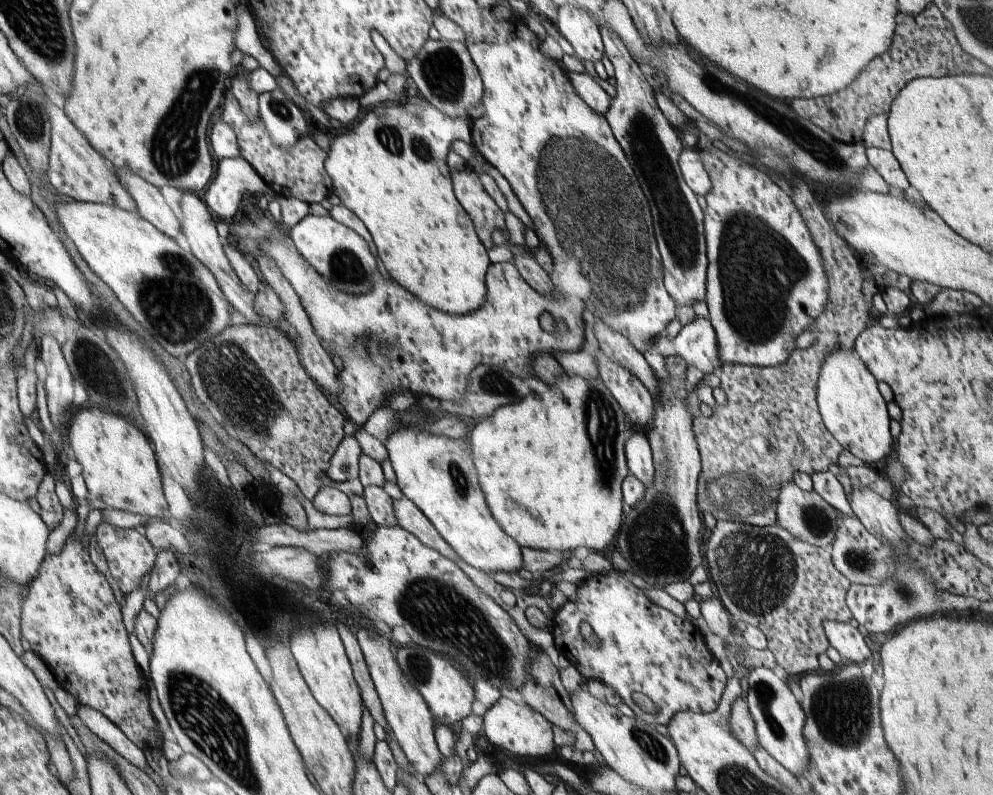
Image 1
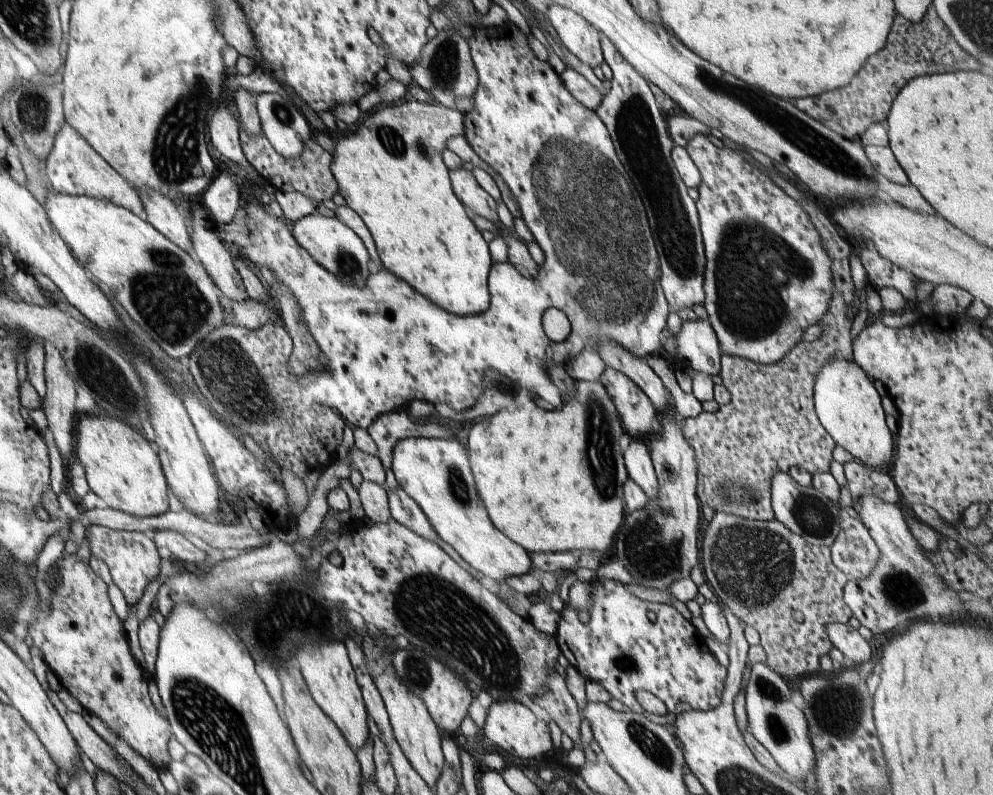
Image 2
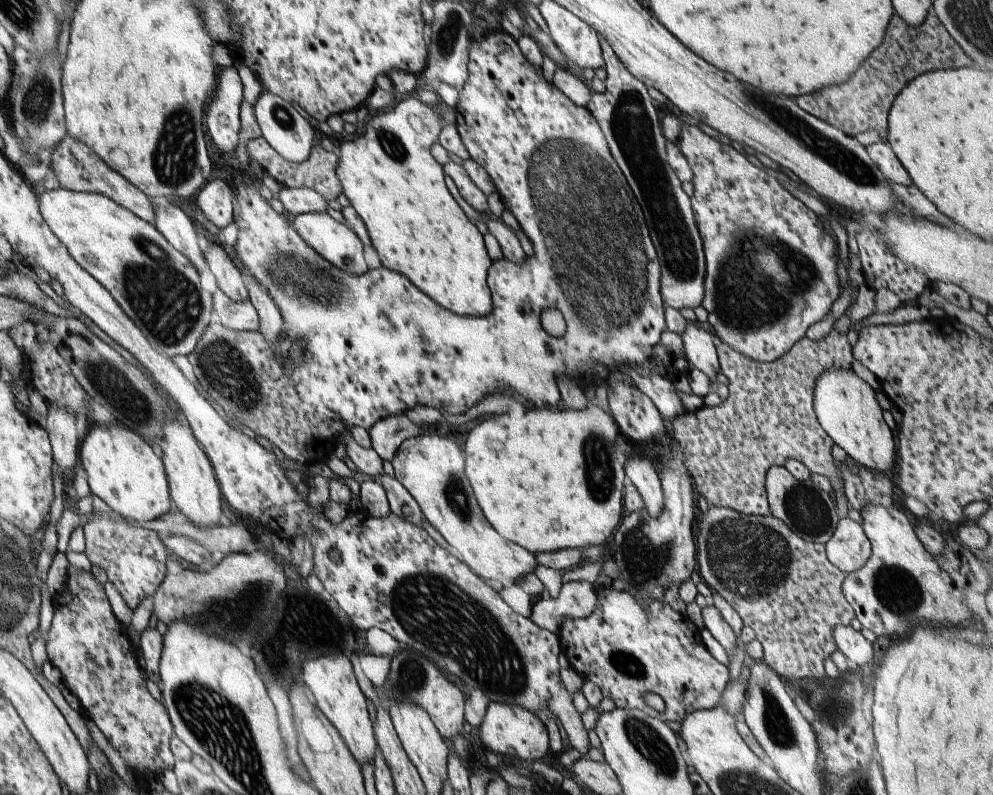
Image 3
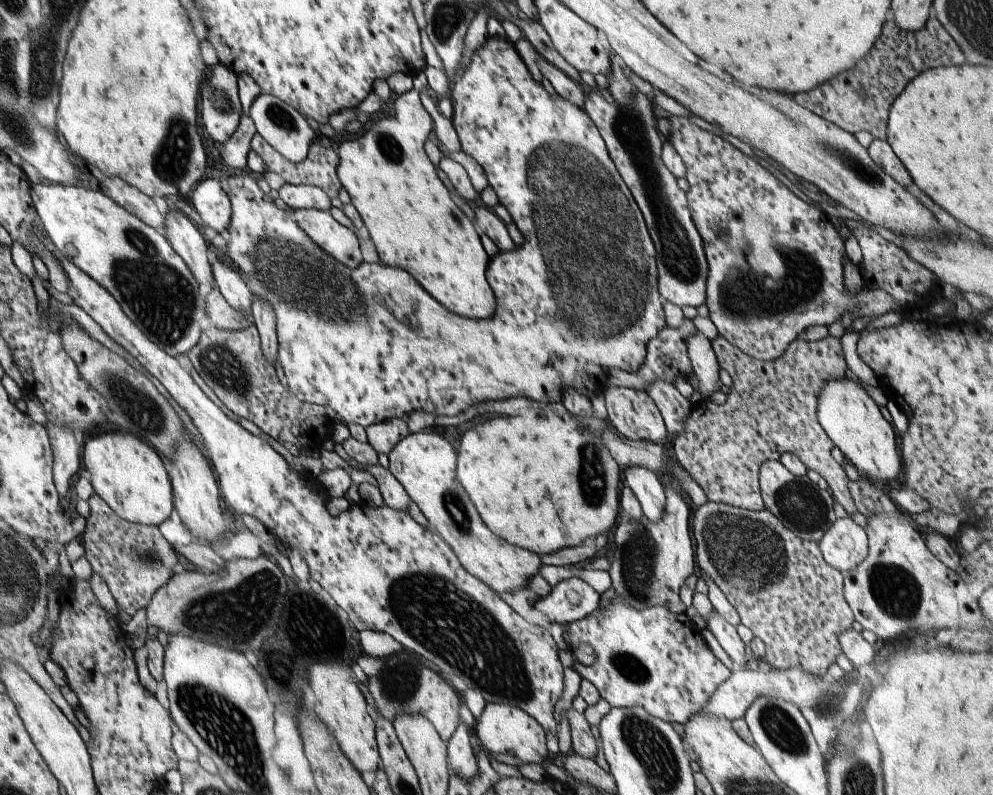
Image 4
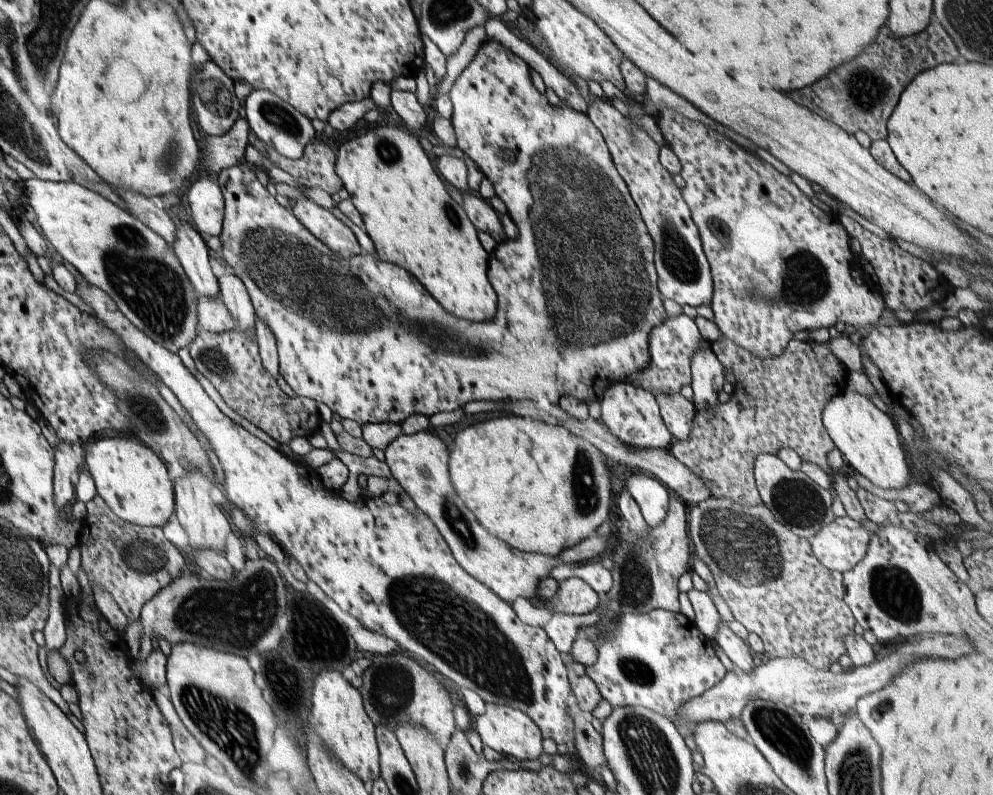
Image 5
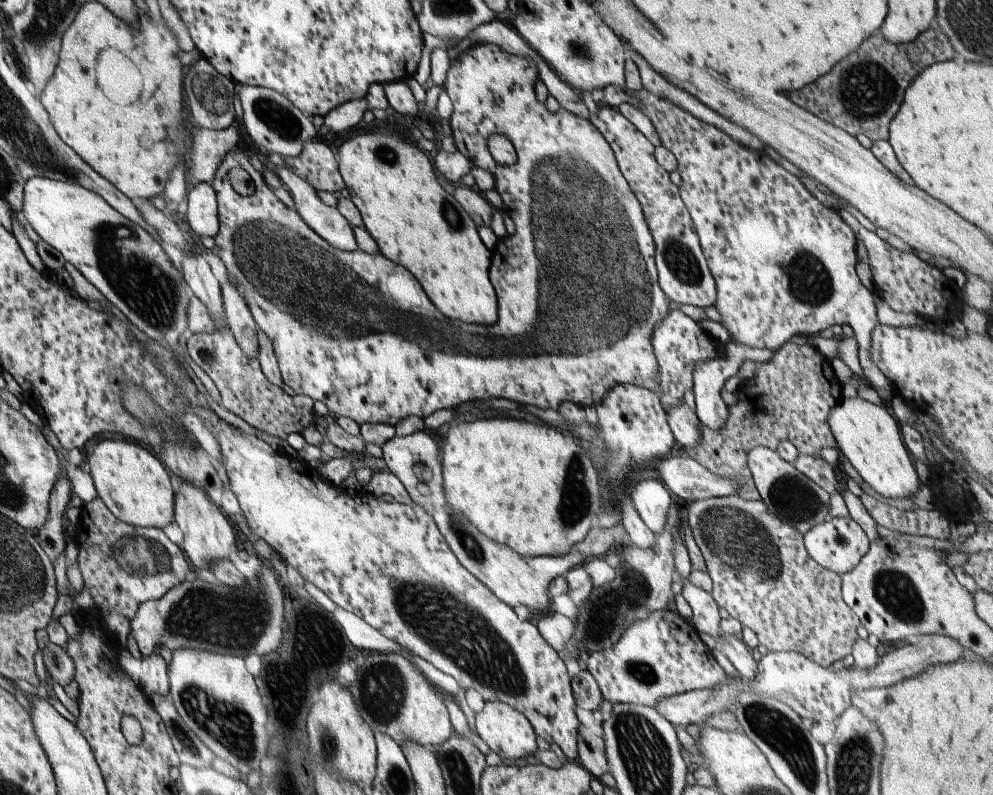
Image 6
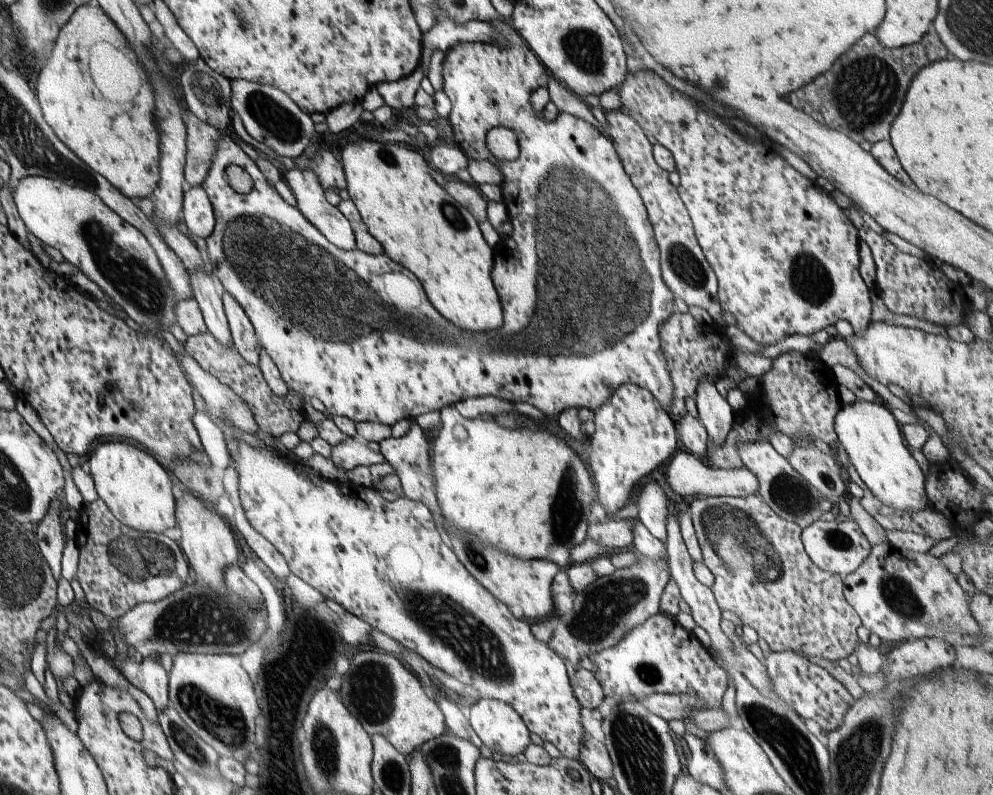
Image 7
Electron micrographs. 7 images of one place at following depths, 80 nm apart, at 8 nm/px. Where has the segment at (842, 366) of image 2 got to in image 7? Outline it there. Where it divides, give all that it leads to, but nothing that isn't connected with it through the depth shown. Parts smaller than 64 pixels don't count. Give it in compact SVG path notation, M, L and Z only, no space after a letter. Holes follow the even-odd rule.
M856 400L854 403L842 405L834 419L838 444L844 446L848 460L872 494L884 505L911 514L923 510L930 504L924 474L918 462L912 457L900 429L889 409L870 401Z

